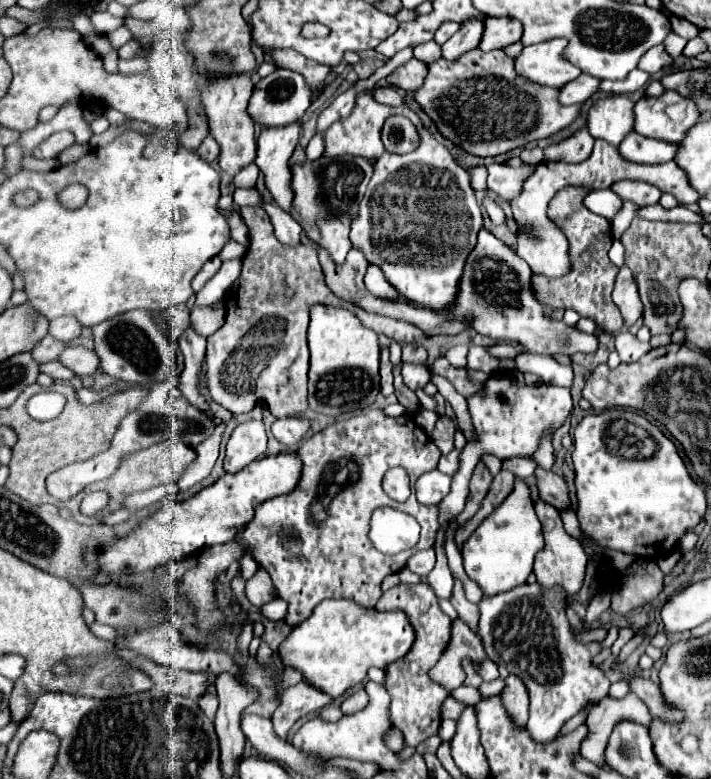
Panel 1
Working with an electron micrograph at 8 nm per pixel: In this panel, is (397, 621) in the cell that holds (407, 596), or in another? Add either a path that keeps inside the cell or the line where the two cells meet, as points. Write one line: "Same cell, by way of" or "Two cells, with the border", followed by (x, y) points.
Two cells, with the border (375, 607), (382, 612), (391, 611), (391, 609), (402, 609), (409, 616), (415, 633), (417, 633), (417, 641), (414, 644)

